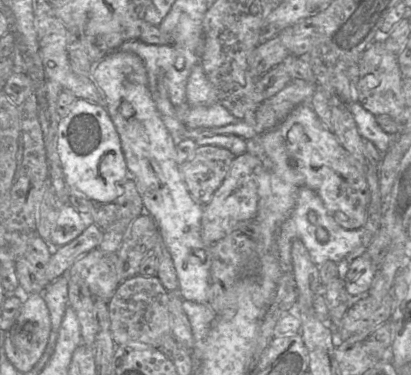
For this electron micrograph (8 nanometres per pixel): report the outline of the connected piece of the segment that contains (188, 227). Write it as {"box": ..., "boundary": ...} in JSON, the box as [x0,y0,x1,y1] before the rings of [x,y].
{"box":[91,50,211,304],"boundary":[[[115,50],[109,52],[96,64],[92,64],[91,75],[105,95],[107,111],[120,136],[129,172],[128,178],[135,181],[145,212],[154,219],[159,234],[171,254],[177,274],[179,295],[183,300],[206,304],[210,288],[211,257],[209,247],[205,246],[201,239],[201,218],[204,206],[195,202],[187,190],[180,166],[176,162],[176,143],[165,127],[161,118],[162,115],[156,108],[142,59],[134,53]]]}

